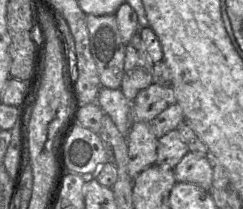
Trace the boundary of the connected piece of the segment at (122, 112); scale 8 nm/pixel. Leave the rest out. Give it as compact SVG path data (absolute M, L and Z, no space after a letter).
M101 87L96 102L110 116L119 132L127 136L132 126L132 102L124 96L121 89Z

